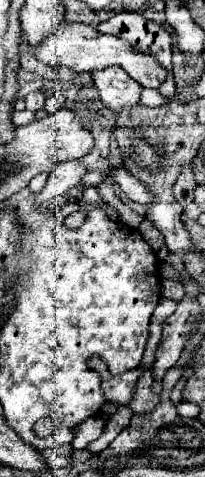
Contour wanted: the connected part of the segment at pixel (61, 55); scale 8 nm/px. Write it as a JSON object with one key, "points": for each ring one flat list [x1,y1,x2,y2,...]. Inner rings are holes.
{"points":[[64,22,58,30,48,34,48,38,44,38,44,42,40,42,36,46,22,40,20,50,26,50,28,54,36,56,38,60,42,60,48,66,68,66,78,72,102,70,106,66,116,64,116,66,122,66,128,72,128,76,134,78,144,88,158,88,166,80,166,70,152,56,136,52,128,42,108,36,108,34,100,34,92,26,86,26,80,22]]}

